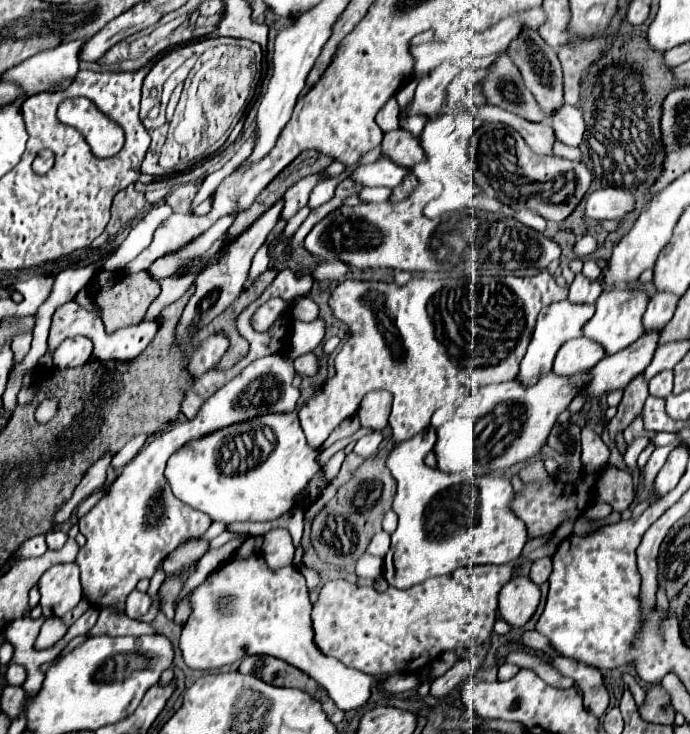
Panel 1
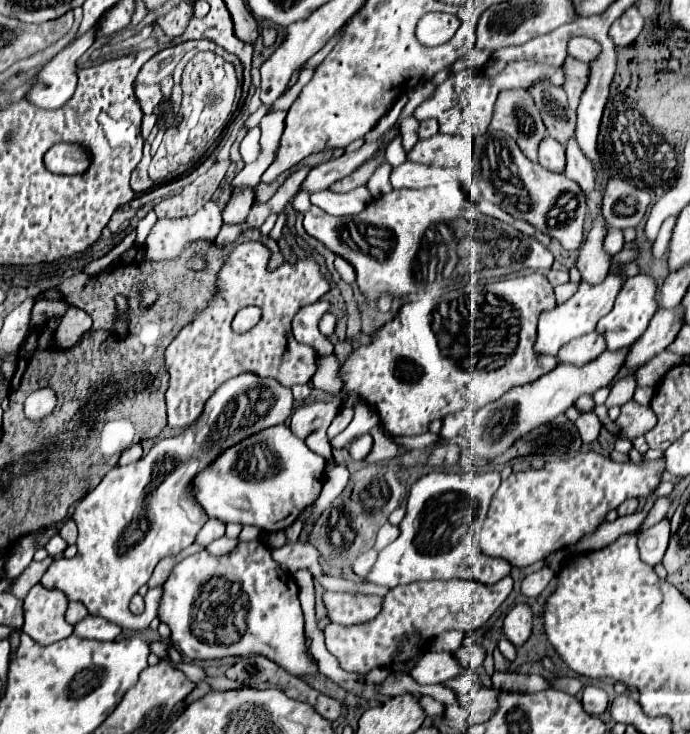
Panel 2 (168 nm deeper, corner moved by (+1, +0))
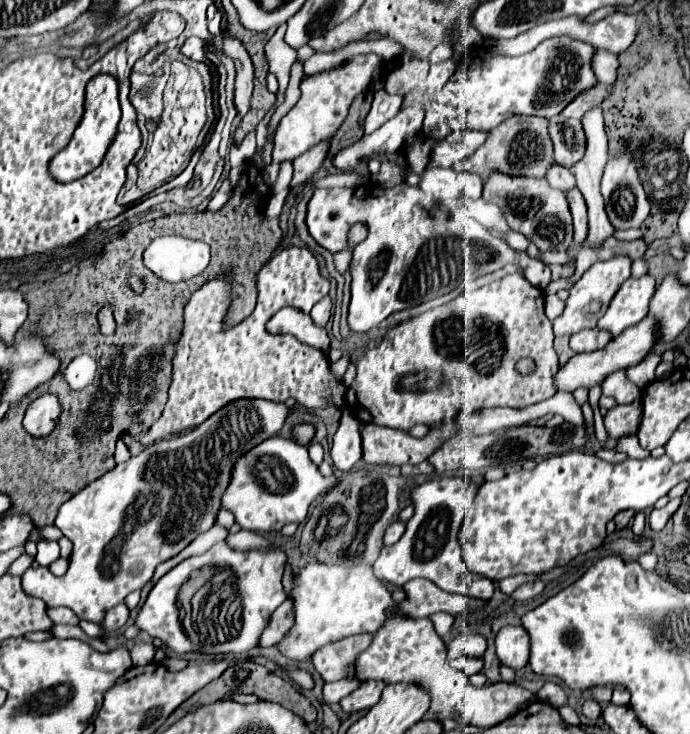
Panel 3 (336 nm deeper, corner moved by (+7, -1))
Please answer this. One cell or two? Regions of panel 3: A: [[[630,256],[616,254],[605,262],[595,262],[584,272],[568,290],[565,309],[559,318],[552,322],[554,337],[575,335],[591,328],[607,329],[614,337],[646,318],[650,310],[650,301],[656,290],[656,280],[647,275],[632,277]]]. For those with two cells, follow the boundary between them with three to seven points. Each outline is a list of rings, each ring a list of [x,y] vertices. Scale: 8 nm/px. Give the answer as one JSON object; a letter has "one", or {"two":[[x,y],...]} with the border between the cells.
{"A":{"two":[[631,277],[616,290],[606,309],[597,320],[598,326]]}}

